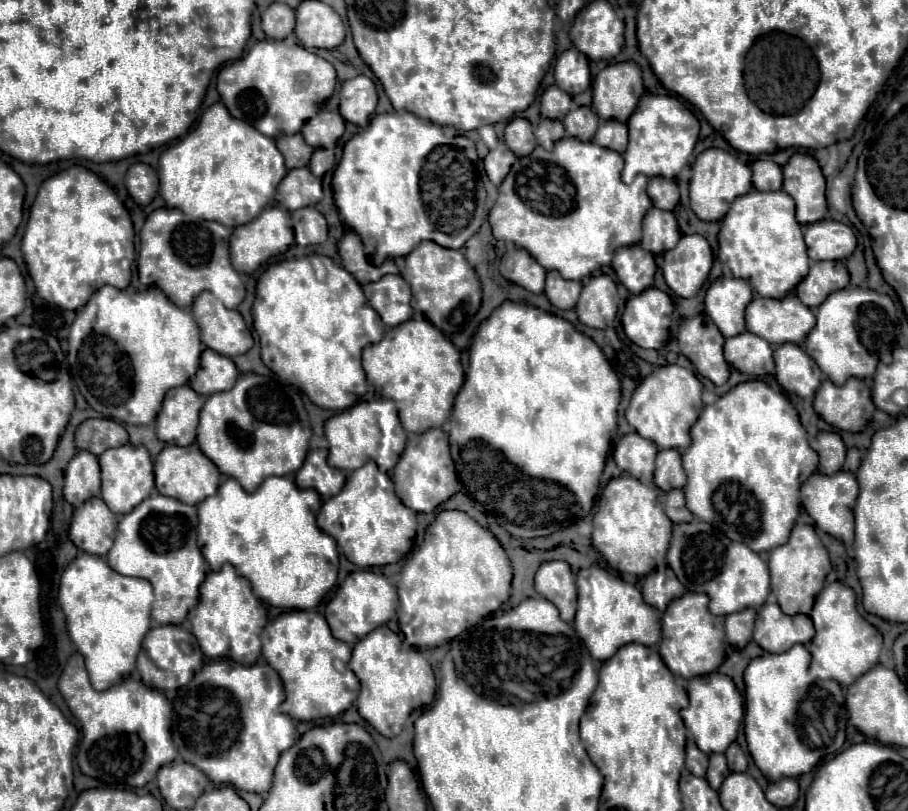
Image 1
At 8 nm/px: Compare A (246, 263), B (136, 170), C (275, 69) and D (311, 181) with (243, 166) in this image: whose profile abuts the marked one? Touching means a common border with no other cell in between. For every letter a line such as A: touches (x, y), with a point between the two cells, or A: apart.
A: touches (253, 218)
B: touches (157, 181)
C: touches (245, 121)
D: touches (279, 184)

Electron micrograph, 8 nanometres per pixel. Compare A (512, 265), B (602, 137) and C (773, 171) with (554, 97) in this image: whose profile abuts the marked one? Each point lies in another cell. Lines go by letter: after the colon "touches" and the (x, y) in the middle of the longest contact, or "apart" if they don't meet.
A: apart
B: apart
C: apart

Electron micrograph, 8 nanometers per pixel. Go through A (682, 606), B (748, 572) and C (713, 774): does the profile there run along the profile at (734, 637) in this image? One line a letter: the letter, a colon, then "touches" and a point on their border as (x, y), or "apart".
A: touches (724, 632)
B: touches (741, 610)
C: apart

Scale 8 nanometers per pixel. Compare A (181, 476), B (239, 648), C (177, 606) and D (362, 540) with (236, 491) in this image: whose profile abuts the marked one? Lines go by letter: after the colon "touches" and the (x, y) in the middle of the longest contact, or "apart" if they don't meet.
A: touches (213, 494)
B: touches (243, 577)
C: touches (196, 539)
D: touches (322, 529)

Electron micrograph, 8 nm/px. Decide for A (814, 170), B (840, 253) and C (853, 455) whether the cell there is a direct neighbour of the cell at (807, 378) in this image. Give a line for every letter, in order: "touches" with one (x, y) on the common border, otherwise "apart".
A: apart
B: apart
C: apart

